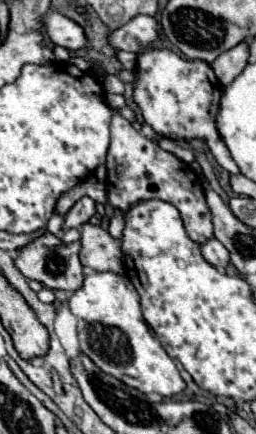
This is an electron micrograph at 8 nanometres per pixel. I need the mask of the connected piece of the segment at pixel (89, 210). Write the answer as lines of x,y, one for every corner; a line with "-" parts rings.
82,197
64,217
64,231
72,229
72,227
80,227
82,223
90,221
90,217
94,217
96,213
96,201
90,197

